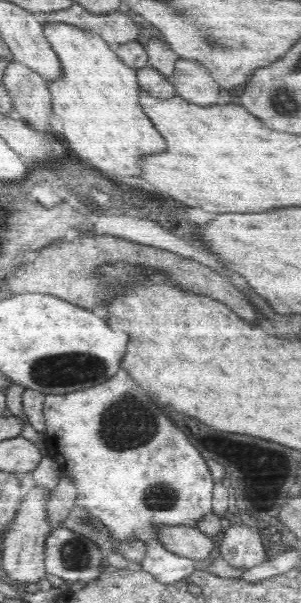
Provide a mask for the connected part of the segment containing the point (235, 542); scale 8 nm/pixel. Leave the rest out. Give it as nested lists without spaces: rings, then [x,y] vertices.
[[[225,523],[219,545],[220,557],[243,571],[267,560],[265,545],[258,530],[249,525],[230,527]]]

